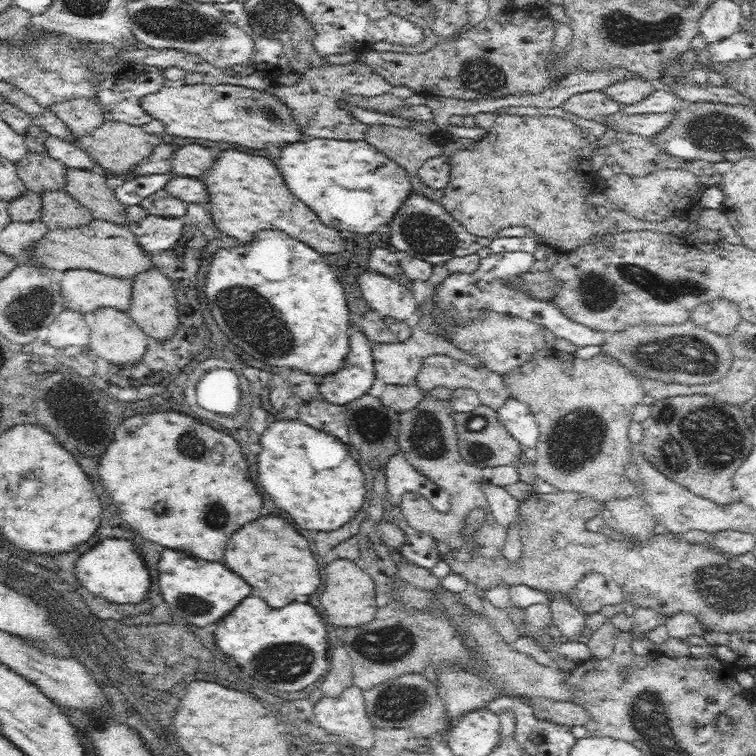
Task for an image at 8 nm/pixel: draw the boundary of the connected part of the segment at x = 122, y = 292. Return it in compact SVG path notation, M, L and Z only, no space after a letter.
M87 268L63 271L62 296L66 308L94 312L103 306L126 311L131 301L133 279Z

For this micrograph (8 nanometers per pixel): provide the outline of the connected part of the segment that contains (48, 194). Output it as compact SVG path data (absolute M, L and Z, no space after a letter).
M64 188L42 189L38 193L41 200L40 218L50 229L85 223L93 218L90 210Z

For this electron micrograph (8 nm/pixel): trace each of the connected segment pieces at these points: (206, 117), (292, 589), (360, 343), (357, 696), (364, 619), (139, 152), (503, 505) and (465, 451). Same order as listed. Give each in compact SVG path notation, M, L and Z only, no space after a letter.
M180 84L168 88L163 86L140 97L138 100L140 109L148 115L150 119L156 118L162 122L166 134L170 136L182 136L184 138L201 138L208 141L234 143L234 145L246 146L246 148L264 148L268 142L292 142L292 140L302 141L303 137L294 125L290 111L284 105L278 103L274 97L264 94L261 91L251 90L232 84Z
M268 514L246 522L230 536L222 560L230 570L240 574L252 586L252 594L260 596L272 608L280 608L296 600L296 596L306 596L318 586L316 560L306 544L306 538L302 538L280 516Z
M349 327L348 352L340 366L322 375L317 391L330 404L346 404L370 389L376 377L370 354L369 340L357 327Z
M353 684L335 698L320 698L314 704L314 720L328 732L346 736L358 748L372 748L374 728L368 720L362 690Z
M336 558L324 568L326 572L326 588L320 594L320 604L328 616L328 622L336 627L354 627L374 620L376 612L375 587L372 578L364 573L357 562L344 558Z
M103 119L96 128L78 137L78 147L99 166L114 173L127 173L134 163L152 154L154 148L160 144L162 144L160 136L145 132L140 125L108 119Z
M482 480L479 489L489 504L496 522L501 524L503 528L507 526L508 521L518 523L517 501L508 491L505 491L500 485L486 480Z
M480 404L466 412L454 411L451 414L451 420L453 420L457 451L466 464L484 468L485 466L505 465L518 461L518 456L522 453L518 447L519 443L502 426L494 409Z

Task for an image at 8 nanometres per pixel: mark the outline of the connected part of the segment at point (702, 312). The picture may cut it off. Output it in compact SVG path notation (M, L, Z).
M722 297L698 304L689 315L696 325L722 336L728 335L741 317L738 303Z

